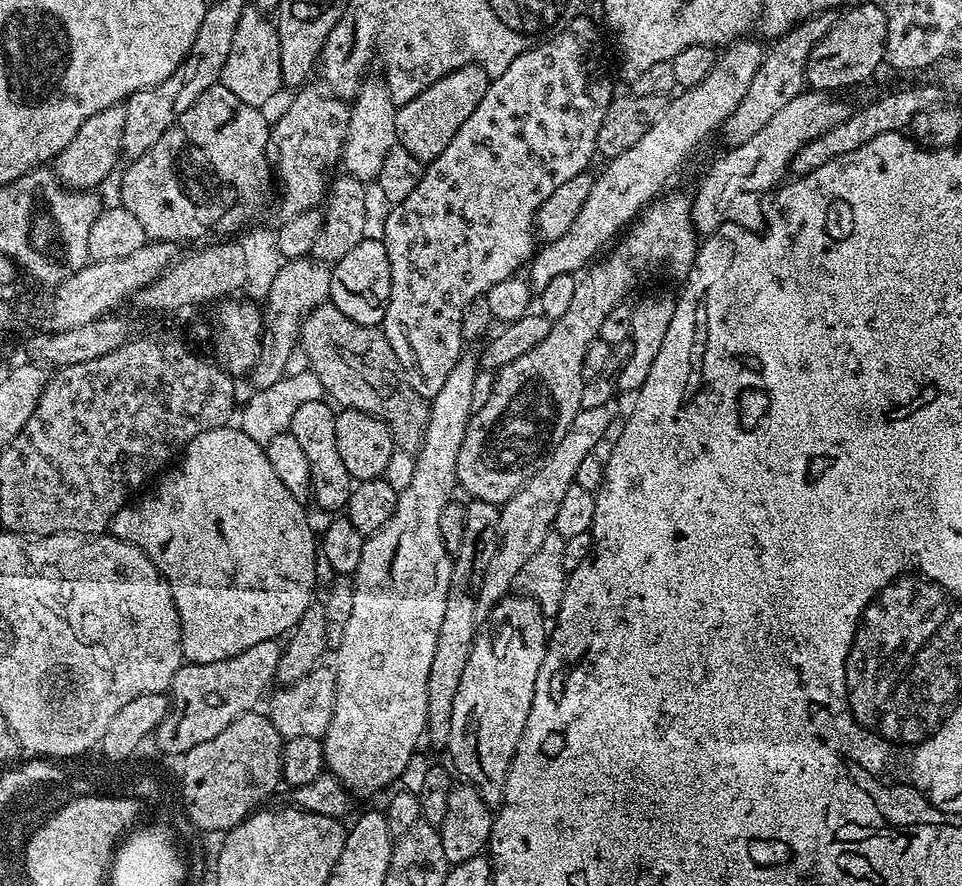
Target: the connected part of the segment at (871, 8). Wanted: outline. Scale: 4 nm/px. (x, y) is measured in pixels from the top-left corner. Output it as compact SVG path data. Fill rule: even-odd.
M856 4L843 13L844 16L835 21L832 29L810 50L810 58L806 66L804 79L809 89L825 94L831 93L832 88L852 88L855 84L864 84L876 71L880 64L885 63L886 26L888 19L883 7L876 4Z

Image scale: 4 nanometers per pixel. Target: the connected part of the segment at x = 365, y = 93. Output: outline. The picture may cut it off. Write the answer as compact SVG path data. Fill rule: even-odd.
M376 76L372 79L369 77L361 83L349 109L351 118L344 139L342 168L347 175L365 182L379 181L382 161L398 142L396 139L396 109L396 103L381 77Z

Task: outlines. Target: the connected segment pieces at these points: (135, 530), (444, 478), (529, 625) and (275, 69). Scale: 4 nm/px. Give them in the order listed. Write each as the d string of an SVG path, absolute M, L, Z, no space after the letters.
M236 426L206 430L202 434L198 434L198 438L194 438L184 447L178 463L168 471L165 471L155 481L155 484L157 483L156 488L150 489L151 487L149 487L143 493L145 496L137 504L129 502L118 510L118 514L112 518L110 532L117 540L125 540L127 544L135 544L136 547L144 551L150 562L162 573L165 582L170 586L170 594L174 598L174 606L178 610L178 618L180 619L185 661L189 664L222 662L226 658L234 658L238 654L242 654L242 650L250 650L250 646L258 646L258 642L275 640L291 633L292 628L298 622L298 618L302 618L304 611L314 603L312 592L317 591L315 562L318 555L318 536L315 531L312 533L312 528L308 525L308 516L300 509L303 508L301 501L296 500L294 494L290 494L290 490L286 490L286 486L282 486L278 474L274 474L274 466L270 466L265 445L254 441Z
M468 354L461 355L460 360L454 366L454 370L450 370L446 382L442 382L442 390L438 390L438 394L431 397L428 410L428 425L424 431L424 441L420 451L415 453L414 479L410 481L410 486L406 486L406 490L402 490L397 495L396 509L390 518L390 522L386 522L386 526L382 526L382 530L378 530L365 539L362 546L362 562L358 562L354 573L353 614L350 615L346 624L341 646L334 652L334 658L336 658L336 664L334 663L336 697L334 698L334 710L330 718L330 726L324 731L322 740L327 771L335 776L352 794L356 794L356 792L376 792L379 788L384 788L387 784L394 783L407 770L408 763L411 762L412 755L416 752L416 743L422 740L428 726L428 719L426 718L426 682L430 678L430 664L434 662L434 650L438 646L438 634L442 630L442 614L446 614L446 594L450 590L450 574L452 573L453 561L453 557L442 542L438 518L442 518L442 510L450 502L451 496L448 495L454 490L457 491L458 488L456 482L458 450L462 450L462 438L466 434L468 421L472 419L474 411L472 399L476 396L476 372L478 373L477 357L475 355L468 356Z
M509 594L499 600L486 620L488 625L477 631L466 670L462 670L462 682L458 682L458 694L454 694L446 755L452 759L455 775L476 788L488 805L496 806L504 799L508 767L526 718L530 718L534 682L538 682L550 636L540 607L523 594Z
M245 7L242 18L238 18L238 30L234 30L234 43L230 46L230 54L226 54L219 83L223 84L226 90L230 90L234 98L259 109L270 103L279 94L280 88L282 89L284 75L276 26L257 8Z

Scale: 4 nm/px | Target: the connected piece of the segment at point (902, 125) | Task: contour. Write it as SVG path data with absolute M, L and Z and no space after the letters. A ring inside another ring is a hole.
M916 84L913 88L900 88L897 92L888 92L881 100L874 100L862 108L849 111L848 116L838 126L834 126L818 138L806 142L802 150L792 155L792 167L790 169L793 177L805 176L818 166L826 166L834 158L842 158L842 154L850 154L850 150L858 150L858 146L866 146L878 134L887 132L904 132L911 125L914 114L918 110L933 108L935 104L945 103L946 96L936 84Z

